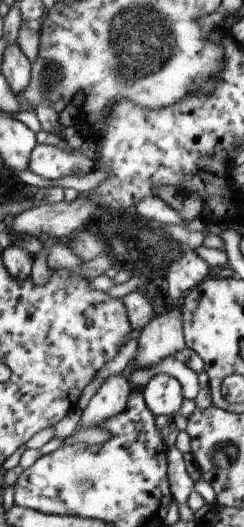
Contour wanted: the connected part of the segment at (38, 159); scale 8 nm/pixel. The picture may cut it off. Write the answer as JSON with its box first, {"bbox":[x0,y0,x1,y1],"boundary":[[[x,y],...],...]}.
{"bbox":[27,144,95,181],"boundary":[[[36,144],[30,152],[27,168],[48,181],[56,181],[60,177],[70,175],[76,169],[84,174],[93,171],[95,162],[78,153],[69,153],[50,145]]]}

